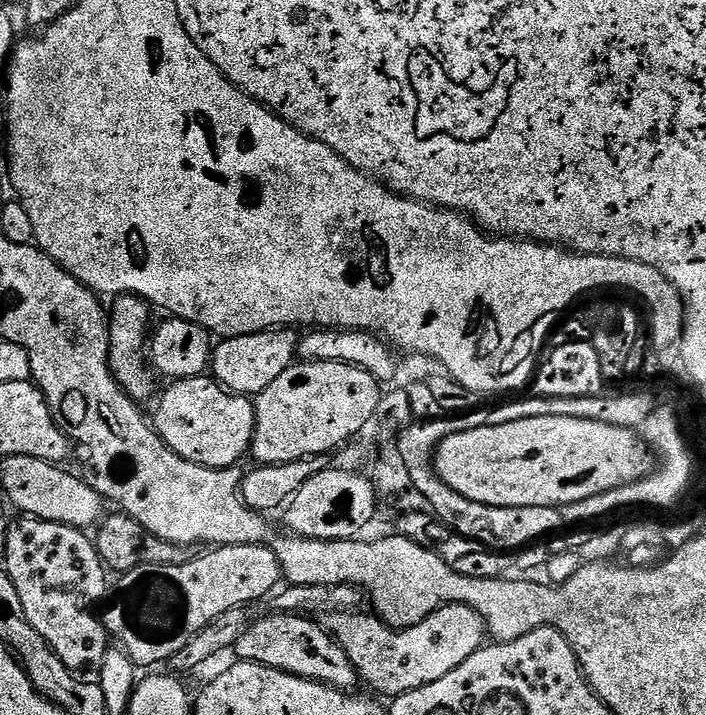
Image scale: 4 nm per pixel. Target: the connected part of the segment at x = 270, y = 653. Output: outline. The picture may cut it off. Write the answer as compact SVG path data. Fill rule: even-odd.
M269 611L268 616L260 616L251 621L248 627L241 632L240 637L236 639L234 652L240 660L249 660L262 666L270 666L274 670L282 670L294 674L298 678L313 680L319 684L327 684L329 688L339 688L341 690L355 689L358 684L358 677L354 668L354 662L346 658L346 650L338 646L338 642L328 631L324 629L323 623L307 620L309 617L304 614L294 612L273 612Z

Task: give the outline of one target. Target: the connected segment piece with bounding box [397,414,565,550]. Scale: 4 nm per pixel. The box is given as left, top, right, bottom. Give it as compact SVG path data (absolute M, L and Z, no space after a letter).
M466 415L414 422L405 427L397 438L397 449L400 450L407 469L411 471L414 485L418 490L424 492L426 500L431 503L433 515L459 536L478 540L483 547L492 550L518 550L535 543L538 540L536 538L552 532L560 526L563 527L565 525L563 514L557 507L492 507L486 506L484 503L472 503L442 482L440 476L435 472L435 449L446 437L478 428L477 419Z

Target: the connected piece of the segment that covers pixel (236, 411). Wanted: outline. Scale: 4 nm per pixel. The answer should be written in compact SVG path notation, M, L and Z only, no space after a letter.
M208 374L173 380L167 386L155 401L154 427L170 451L207 468L231 468L249 455L256 429L256 405L249 397L228 391Z

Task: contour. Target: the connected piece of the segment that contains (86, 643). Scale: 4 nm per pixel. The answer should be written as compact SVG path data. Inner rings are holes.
M20 518L17 524L16 521L9 523L2 561L8 577L14 582L14 590L18 591L26 620L38 634L42 635L42 638L46 639L47 644L58 658L62 659L63 664L75 672L82 672L82 669L90 665L98 668L109 650L110 637L103 621L98 616L95 617L93 612L98 600L106 594L109 573L106 571L104 561L96 552L93 537L79 528L71 528L58 522Z

